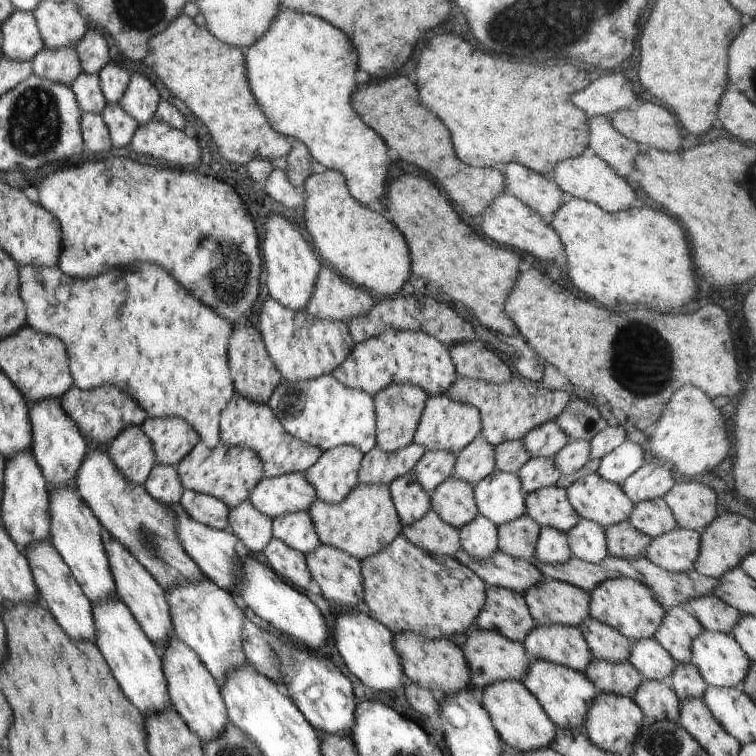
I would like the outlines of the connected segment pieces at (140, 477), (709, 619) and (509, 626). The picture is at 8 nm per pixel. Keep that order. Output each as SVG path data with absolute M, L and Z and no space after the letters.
M140 425L124 430L106 448L116 468L130 481L143 485L155 465L155 452Z
M714 594L689 598L688 604L692 606L698 622L709 631L730 634L732 628L742 618L741 612L727 605Z
M487 586L485 605L478 613L475 626L500 633L512 642L523 643L537 624L524 594L501 586Z

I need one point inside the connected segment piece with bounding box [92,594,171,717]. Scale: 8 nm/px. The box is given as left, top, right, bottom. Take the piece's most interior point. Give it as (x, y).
(134, 661)

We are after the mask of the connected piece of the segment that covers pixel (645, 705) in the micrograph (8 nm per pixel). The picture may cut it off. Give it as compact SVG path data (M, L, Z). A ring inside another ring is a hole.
M644 680L631 698L646 718L662 722L679 720L681 700L668 681Z

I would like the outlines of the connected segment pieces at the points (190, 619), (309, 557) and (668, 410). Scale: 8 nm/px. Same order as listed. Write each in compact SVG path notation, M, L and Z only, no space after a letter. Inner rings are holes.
M207 576L168 589L165 597L171 614L172 632L194 650L221 688L225 676L247 660L241 643L241 630L246 620L243 606Z
M322 544L314 549L312 553L306 554L305 557L311 577L318 582L324 598L327 598L340 609L363 607L364 585L361 561L351 557L343 550Z
M692 385L682 386L677 390L667 402L661 417L656 422L656 430L648 437L650 441L650 450L657 457L659 462L665 462L670 467L678 469L678 472L686 476L696 476L706 470L714 470L722 460L726 460L730 452L730 440L726 438L726 420L720 414L720 409L714 407L712 400L706 396L706 393L700 388L694 388Z

